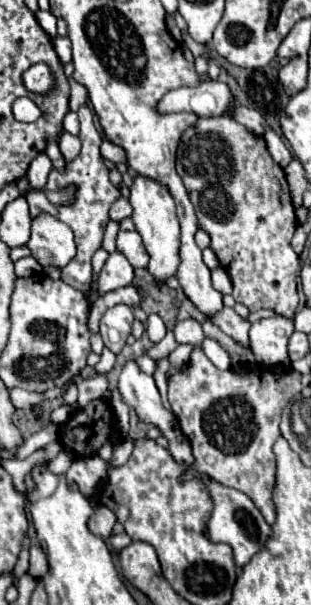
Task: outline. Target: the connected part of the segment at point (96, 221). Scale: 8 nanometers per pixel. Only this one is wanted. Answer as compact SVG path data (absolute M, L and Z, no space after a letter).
M82 105L78 109L78 119L80 119L80 135L78 137L82 141L82 151L80 151L80 155L72 163L66 165L66 171L64 173L52 171L50 177L48 177L48 183L46 183L46 189L48 191L62 191L62 189L74 185L76 187L76 201L70 203L70 205L54 205L40 191L28 193L26 199L28 199L28 205L30 205L30 217L32 219L38 217L38 213L50 213L52 217L58 217L58 221L70 225L72 233L74 233L76 247L78 247L78 255L74 257L72 265L66 265L62 269L62 281L66 281L68 285L72 285L74 289L78 289L82 293L88 293L90 291L90 281L92 281L92 265L90 265L90 259L92 259L94 251L100 249L100 245L102 245L102 235L104 235L106 225L110 221L108 209L120 197L120 191L108 179L108 169L106 169L104 159L100 155L102 135L96 129L94 115L92 115L92 111L86 105Z

